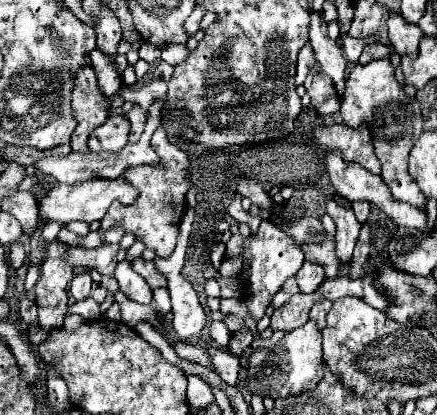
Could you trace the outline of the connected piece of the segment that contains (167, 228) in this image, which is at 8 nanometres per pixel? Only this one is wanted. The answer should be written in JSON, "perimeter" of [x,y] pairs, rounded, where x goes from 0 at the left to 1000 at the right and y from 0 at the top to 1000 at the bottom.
{"perimeter":[[[368,304],[348,325],[346,349],[366,373],[371,398],[320,398],[284,412],[279,427],[316,460],[316,480],[288,499],[279,499],[279,489],[256,489],[243,528],[229,533],[229,557],[279,547],[288,561],[302,561],[311,581],[325,581],[334,595],[352,600],[362,619],[389,619],[403,595],[407,552],[426,508],[426,465],[435,455],[435,388],[421,364],[389,345],[384,323]]]}

